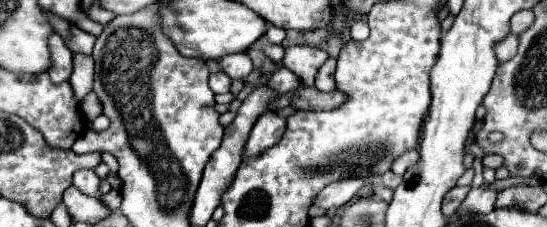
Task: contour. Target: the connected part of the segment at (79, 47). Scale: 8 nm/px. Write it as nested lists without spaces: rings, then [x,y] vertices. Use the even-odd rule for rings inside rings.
[[[71,26],[71,34],[73,34],[73,40],[67,44],[71,52],[79,52],[79,54],[85,54],[85,56],[91,56],[93,52],[93,44],[95,44],[95,36],[83,32],[81,28],[77,26]]]

